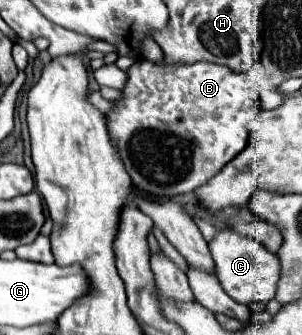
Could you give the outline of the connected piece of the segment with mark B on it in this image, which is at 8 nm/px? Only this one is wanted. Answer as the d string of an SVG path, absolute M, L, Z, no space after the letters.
M139 60L127 70L127 84L121 98L111 102L105 124L133 186L155 198L169 198L193 192L239 154L249 144L249 136L261 132L263 122L259 121L259 112L261 116L263 110L259 96L245 84L245 74L237 74L227 66L211 62L161 64Z

